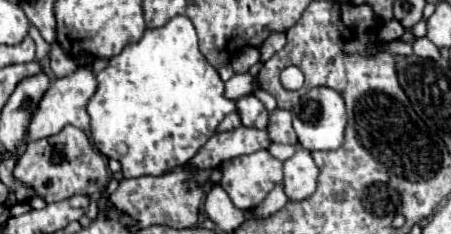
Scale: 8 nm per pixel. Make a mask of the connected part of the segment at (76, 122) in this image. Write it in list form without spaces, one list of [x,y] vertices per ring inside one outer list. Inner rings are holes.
[[[89,66],[79,68],[71,76],[57,78],[55,84],[47,90],[47,94],[43,94],[35,114],[31,116],[31,126],[27,128],[27,142],[57,134],[65,124],[73,124],[73,126],[87,132],[89,130],[89,116],[85,112],[85,106],[87,106],[87,102],[95,90],[97,90],[97,80],[95,80],[95,74],[91,72]]]

